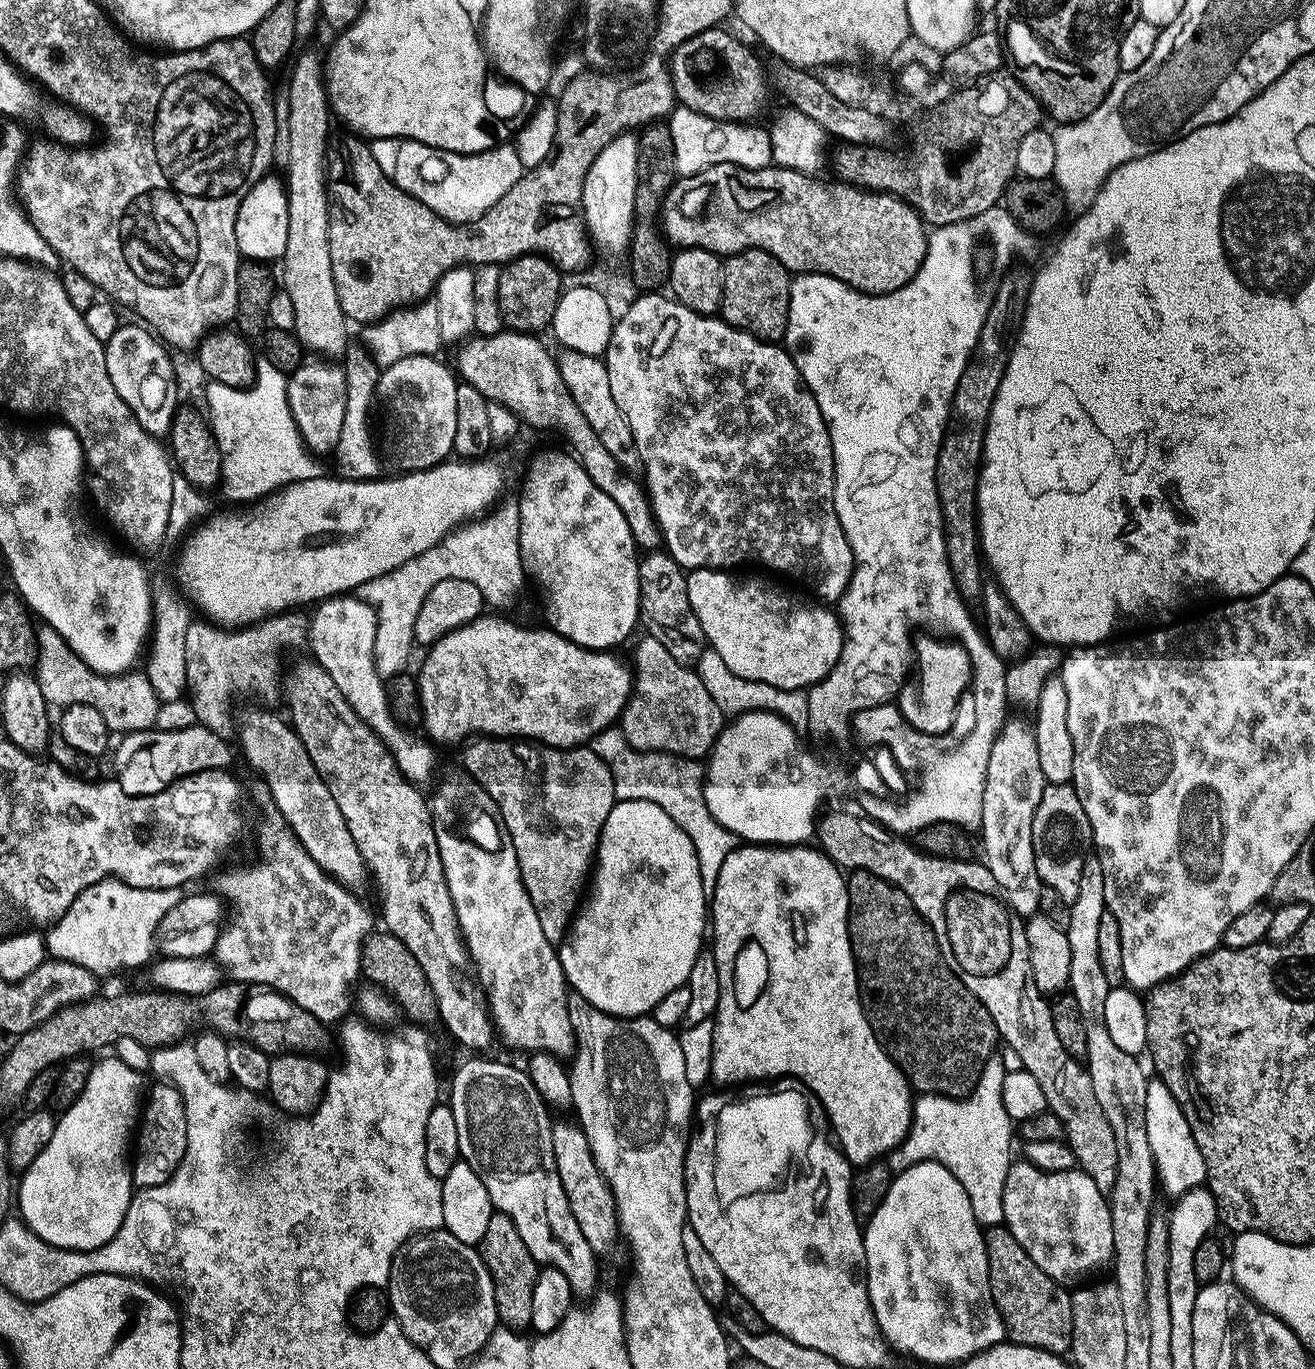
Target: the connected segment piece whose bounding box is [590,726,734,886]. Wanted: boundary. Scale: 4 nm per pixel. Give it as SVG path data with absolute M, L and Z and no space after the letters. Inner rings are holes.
M613 726L591 741L593 752L602 758L614 778L614 790L617 801L650 802L658 806L667 816L672 817L680 829L692 840L698 854L700 874L705 885L714 886L718 874L722 872L728 855L734 851L734 838L708 812L703 795L691 792L684 785L684 776L680 773L677 757L662 752L640 752L625 738L619 727Z

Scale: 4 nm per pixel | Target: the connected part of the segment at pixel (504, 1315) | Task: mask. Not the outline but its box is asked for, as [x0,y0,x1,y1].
[480,1213,540,1330]

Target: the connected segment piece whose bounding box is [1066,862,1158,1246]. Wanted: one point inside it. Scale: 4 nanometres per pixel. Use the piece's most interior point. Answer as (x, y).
(1119, 1080)

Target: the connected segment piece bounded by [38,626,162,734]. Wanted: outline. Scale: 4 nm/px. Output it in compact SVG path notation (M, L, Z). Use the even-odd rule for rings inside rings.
M47 626L41 629L38 632L38 679L49 705L56 707L57 704L60 710L74 706L94 706L94 710L106 718L108 731L113 734L147 732L159 725L156 723L160 720L162 703L147 675L97 676L77 658L58 633Z

